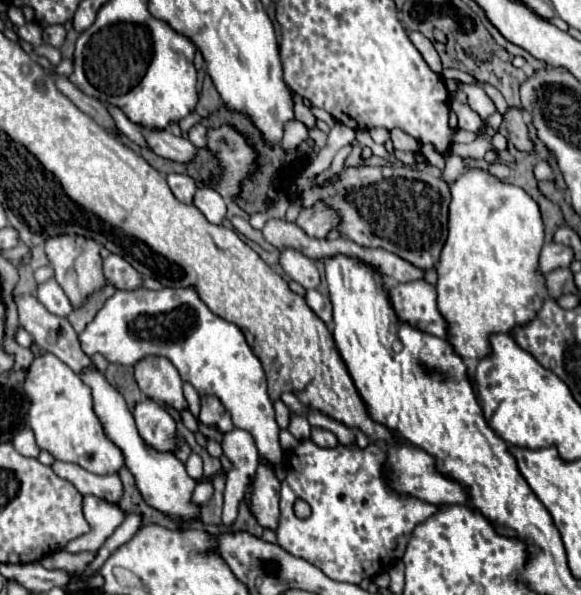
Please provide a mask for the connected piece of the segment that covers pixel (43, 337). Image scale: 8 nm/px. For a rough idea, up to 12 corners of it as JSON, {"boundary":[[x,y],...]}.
{"boundary":[[16,296],[20,326],[76,374],[96,368],[68,318]]}

